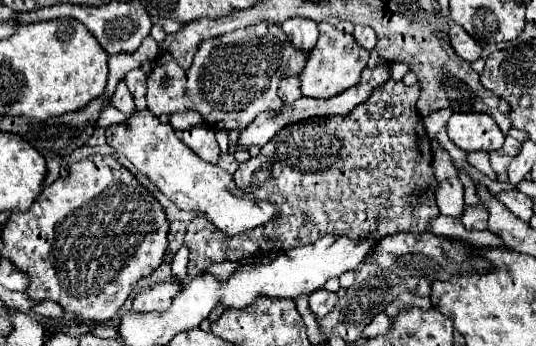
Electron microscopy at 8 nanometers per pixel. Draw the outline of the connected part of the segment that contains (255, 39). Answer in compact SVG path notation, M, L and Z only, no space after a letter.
M267 21L247 29L235 29L221 37L211 37L199 45L189 69L183 69L171 53L159 53L147 77L147 107L153 115L173 115L183 109L195 109L213 129L245 129L259 113L275 111L283 101L277 95L283 77L299 75L307 53L299 53L287 41L281 25Z

